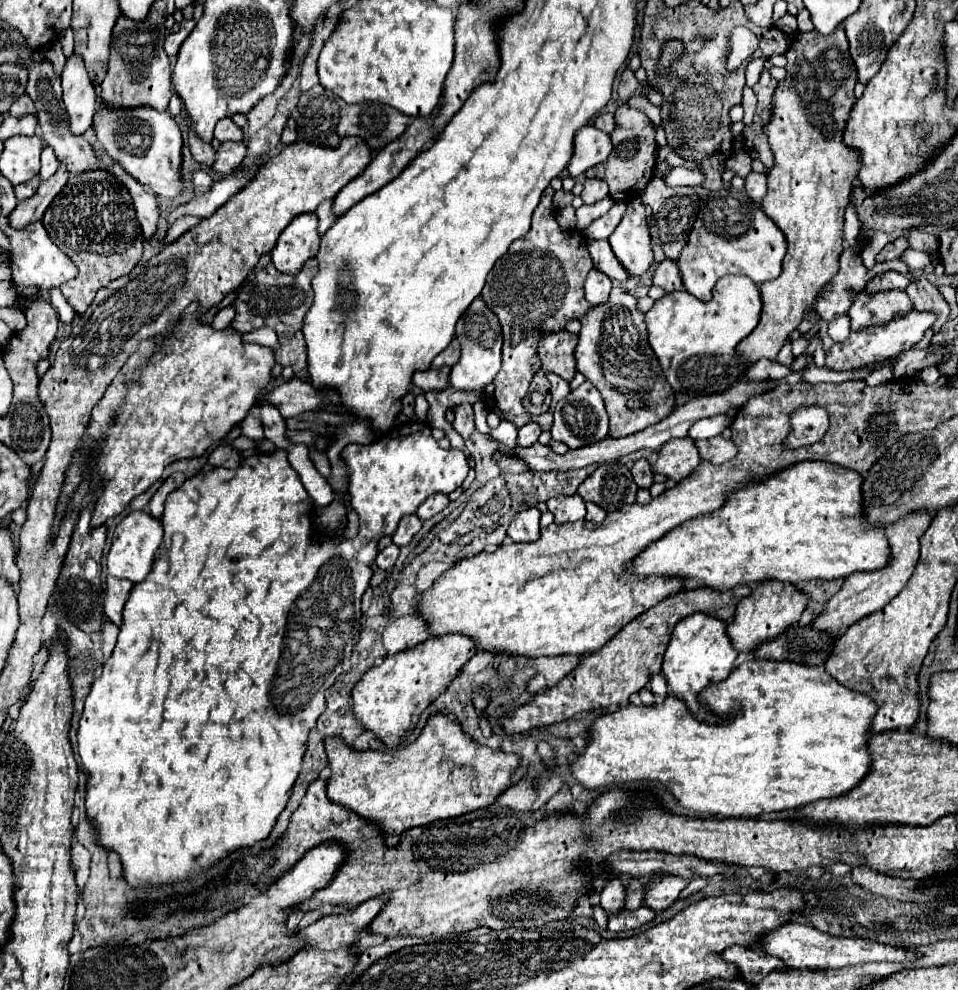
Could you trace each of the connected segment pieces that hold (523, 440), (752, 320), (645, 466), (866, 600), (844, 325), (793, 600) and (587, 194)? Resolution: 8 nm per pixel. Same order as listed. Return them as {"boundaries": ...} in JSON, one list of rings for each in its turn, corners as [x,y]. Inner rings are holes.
{"boundaries":[[[[534,422],[522,426],[518,430],[518,446],[532,446],[538,440],[540,434],[542,434],[542,428],[538,424],[534,424]]],[[[724,276],[718,280],[710,302],[696,300],[686,290],[670,292],[656,300],[646,312],[648,342],[672,390],[694,398],[700,394],[726,392],[738,382],[746,374],[748,364],[736,346],[758,326],[760,310],[760,290],[746,276]]],[[[646,458],[634,462],[632,476],[634,476],[634,482],[638,484],[638,488],[650,488],[652,486],[652,468],[650,468]]],[[[918,510],[918,512],[910,512],[902,520],[896,520],[894,524],[888,524],[886,526],[886,536],[888,536],[888,542],[890,542],[890,548],[892,548],[890,564],[884,566],[878,572],[856,572],[856,574],[848,576],[842,590],[836,596],[830,598],[824,612],[812,622],[814,628],[840,634],[840,630],[852,626],[862,616],[880,610],[890,598],[894,598],[898,594],[898,590],[902,586],[906,586],[906,580],[910,578],[910,572],[914,572],[914,566],[916,566],[918,556],[920,556],[918,540],[928,530],[930,522],[932,522],[932,516],[926,510]]],[[[834,316],[834,320],[828,324],[828,336],[834,342],[842,342],[842,340],[846,340],[848,334],[850,334],[850,318],[848,316]]],[[[772,578],[764,580],[764,582],[758,582],[754,592],[738,602],[736,616],[726,628],[726,632],[728,632],[728,636],[732,640],[732,646],[738,652],[750,652],[758,644],[762,644],[764,640],[770,640],[774,636],[778,636],[790,624],[800,620],[808,598],[810,598],[808,594],[804,594],[802,590],[798,590],[790,582],[780,582],[780,580],[772,580]]],[[[596,178],[584,180],[584,190],[582,190],[580,196],[582,196],[584,204],[596,204],[602,198],[608,196],[608,186],[602,180],[596,180]]]]}

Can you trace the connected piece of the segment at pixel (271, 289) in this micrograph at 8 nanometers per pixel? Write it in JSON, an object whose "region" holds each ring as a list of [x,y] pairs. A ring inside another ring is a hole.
{"region":[[[308,260],[300,274],[280,274],[272,264],[262,268],[258,274],[250,278],[240,290],[236,300],[232,302],[236,316],[232,320],[232,328],[236,332],[248,332],[256,328],[272,328],[278,334],[278,346],[274,348],[276,362],[280,366],[292,366],[294,370],[306,370],[306,344],[302,336],[302,320],[312,304],[312,278],[318,272],[318,260]]]}

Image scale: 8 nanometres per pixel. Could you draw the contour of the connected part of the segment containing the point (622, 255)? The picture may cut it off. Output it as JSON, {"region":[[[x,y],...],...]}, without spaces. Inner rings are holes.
{"region":[[[640,198],[630,202],[622,222],[618,224],[608,242],[614,256],[630,276],[642,276],[652,266],[654,254],[646,226],[644,204]]]}

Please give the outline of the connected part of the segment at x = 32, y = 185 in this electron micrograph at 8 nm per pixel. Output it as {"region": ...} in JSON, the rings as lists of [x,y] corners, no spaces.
{"region":[[[34,176],[34,178],[32,178],[30,182],[26,182],[26,184],[18,184],[18,186],[14,186],[16,198],[18,198],[18,200],[26,200],[26,198],[34,196],[34,192],[38,190],[38,186],[40,186],[40,176]]]}

